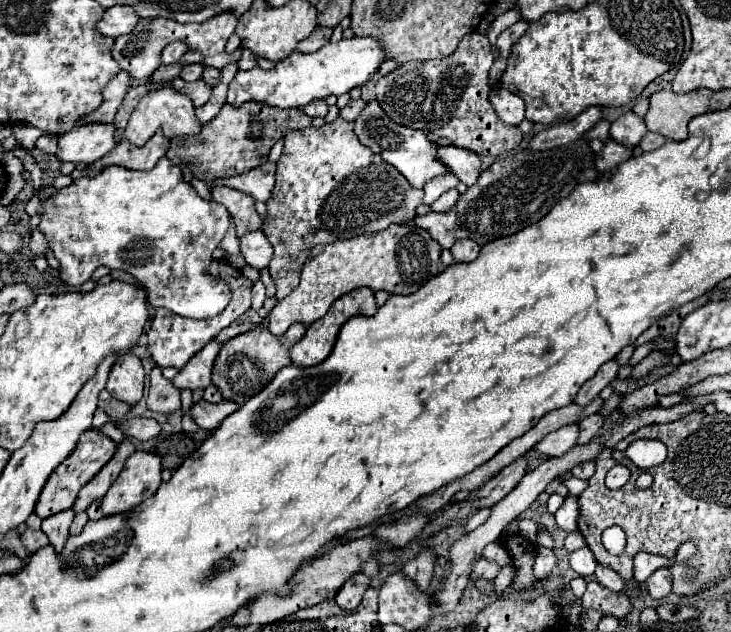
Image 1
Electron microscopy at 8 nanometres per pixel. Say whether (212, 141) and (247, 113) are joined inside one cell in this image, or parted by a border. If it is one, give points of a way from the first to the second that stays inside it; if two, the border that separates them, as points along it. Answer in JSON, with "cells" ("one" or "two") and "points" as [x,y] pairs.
{"cells":"one","points":[[222,138],[236,131]]}

